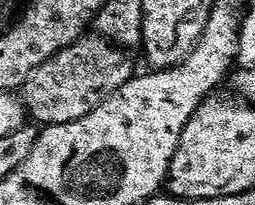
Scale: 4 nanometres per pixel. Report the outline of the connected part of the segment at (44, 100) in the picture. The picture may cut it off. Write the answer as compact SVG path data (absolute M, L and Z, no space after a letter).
M95 34L80 37L66 50L59 51L34 73L20 90L24 110L40 126L69 124L86 118L107 96L129 82L136 69L123 49Z

